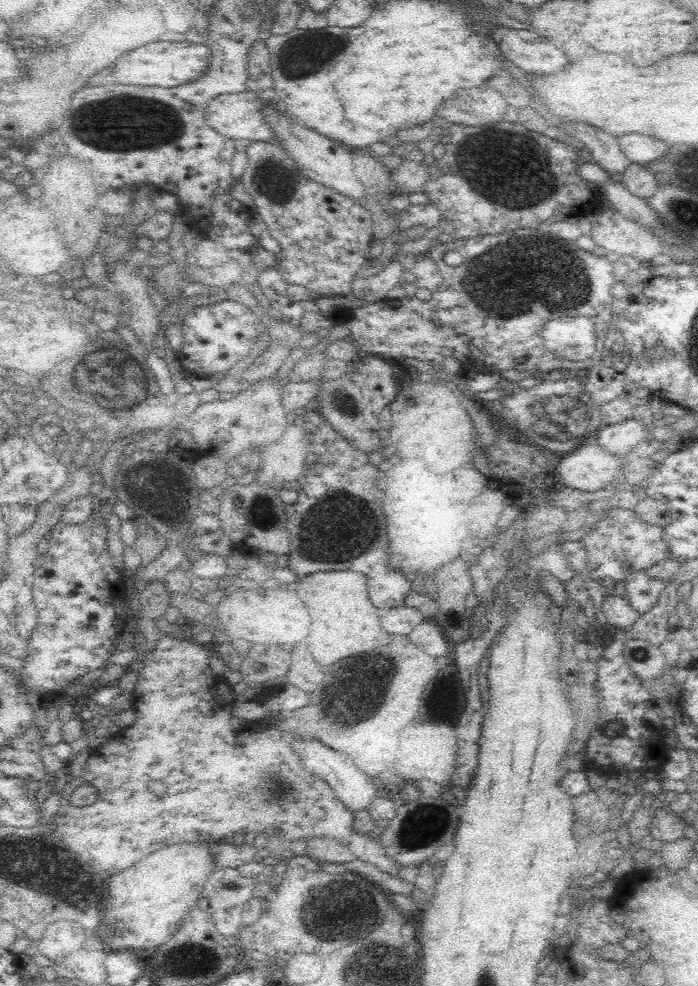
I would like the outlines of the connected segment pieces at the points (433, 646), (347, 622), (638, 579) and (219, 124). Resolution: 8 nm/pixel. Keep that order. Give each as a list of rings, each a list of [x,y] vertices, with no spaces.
[[[425,620],[413,628],[408,634],[408,640],[428,656],[438,658],[438,656],[451,655],[449,644],[433,620]]]
[[[318,572],[298,582],[298,596],[312,616],[308,650],[324,668],[330,664],[390,644],[390,636],[380,628],[380,611],[369,599],[367,580],[356,572]]]
[[[630,570],[626,578],[627,599],[640,616],[648,612],[664,590],[665,580],[646,575],[645,570]]]
[[[244,90],[216,95],[207,100],[204,109],[206,126],[226,139],[252,142],[275,140],[261,115],[263,104],[257,94],[258,92]]]

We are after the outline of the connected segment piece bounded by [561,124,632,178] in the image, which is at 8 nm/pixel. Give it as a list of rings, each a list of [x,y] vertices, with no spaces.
[[[566,124],[561,129],[576,139],[579,146],[589,150],[592,161],[615,178],[624,174],[628,164],[632,163],[619,147],[618,137],[602,132],[590,124]]]

